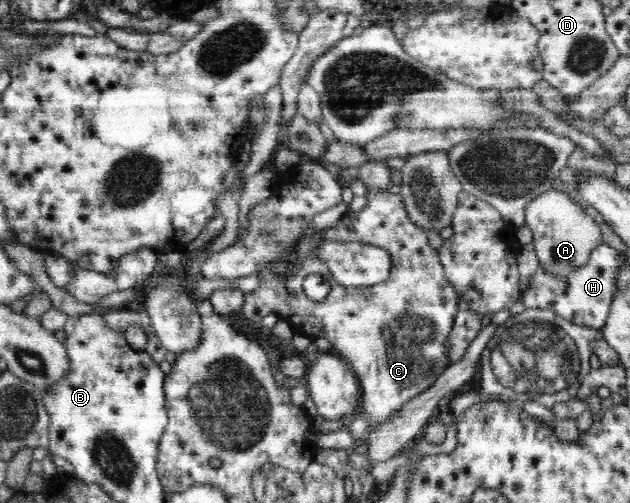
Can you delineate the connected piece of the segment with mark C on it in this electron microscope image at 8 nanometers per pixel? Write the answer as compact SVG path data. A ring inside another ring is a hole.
M368 190L367 204L359 211L346 212L338 218L332 227L316 235L321 239L337 242L362 242L376 245L388 250L392 261L390 276L387 281L366 287L342 287L334 282L332 273L326 263L321 262L320 256L314 254L312 244L302 240L297 245L297 254L300 264L296 269L290 269L284 275L272 275L268 269L258 273L260 285L256 291L244 295L244 305L241 307L242 315L248 321L261 322L262 317L275 315L286 323L290 323L294 334L312 338L326 338L332 345L332 350L342 357L356 372L361 387L361 401L358 407L359 415L366 416L370 430L376 425L399 415L399 410L413 398L420 396L436 383L439 375L451 364L449 349L449 336L451 335L454 319L459 313L461 297L458 296L454 285L447 281L444 267L439 259L438 249L430 246L426 230L410 220L404 208L402 196L387 190ZM312 274L320 274L330 282L330 293L324 301L307 299L303 289L304 279Z

